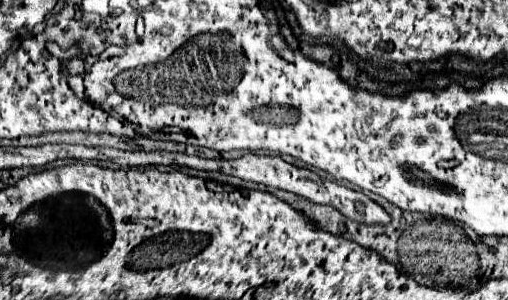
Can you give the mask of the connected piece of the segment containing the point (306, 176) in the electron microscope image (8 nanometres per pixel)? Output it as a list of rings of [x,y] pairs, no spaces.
[[[91,148],[91,160],[97,160],[105,156],[107,160],[121,160],[117,162],[123,168],[141,168],[141,166],[167,166],[167,164],[177,164],[177,166],[189,166],[193,170],[205,170],[205,172],[223,172],[229,176],[237,176],[243,180],[251,180],[251,182],[259,182],[271,188],[279,188],[279,190],[287,190],[293,194],[299,194],[315,204],[327,204],[333,206],[337,212],[341,212],[343,216],[359,222],[359,224],[391,224],[391,216],[377,204],[373,202],[369,196],[365,196],[359,190],[351,190],[347,186],[341,186],[337,182],[329,182],[319,178],[315,172],[305,170],[305,168],[295,168],[291,164],[287,164],[285,160],[281,160],[279,156],[257,156],[257,154],[245,154],[239,160],[207,160],[207,158],[199,158],[199,156],[187,156],[187,154],[171,154],[171,152],[123,152],[123,150],[113,150],[113,148]]]

